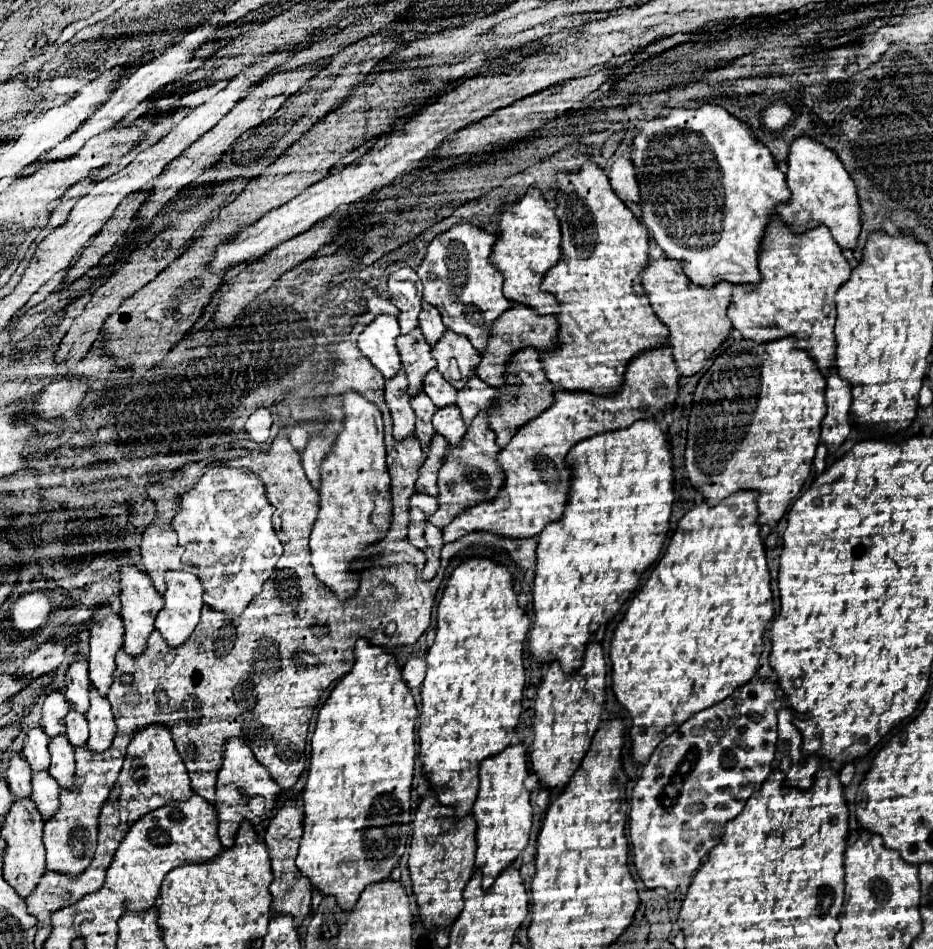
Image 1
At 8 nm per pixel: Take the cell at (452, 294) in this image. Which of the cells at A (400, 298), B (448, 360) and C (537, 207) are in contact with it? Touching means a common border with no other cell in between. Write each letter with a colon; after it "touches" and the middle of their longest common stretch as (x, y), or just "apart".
A: touches (421, 283)
B: touches (466, 338)
C: touches (499, 271)

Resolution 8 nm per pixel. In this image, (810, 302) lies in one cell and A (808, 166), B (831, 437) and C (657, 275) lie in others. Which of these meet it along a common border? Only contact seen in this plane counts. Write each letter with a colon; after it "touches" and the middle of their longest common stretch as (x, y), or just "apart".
A: touches (810, 228)
B: touches (827, 369)
C: touches (728, 307)

